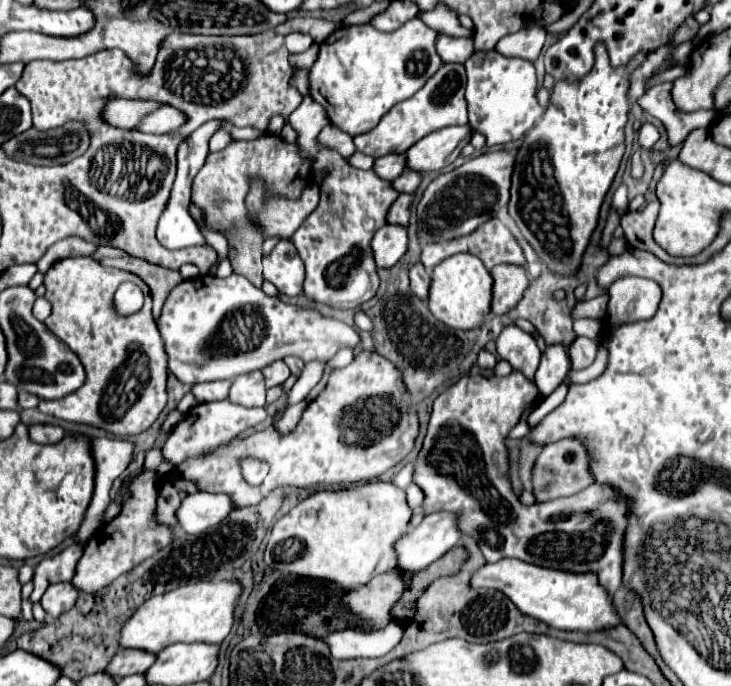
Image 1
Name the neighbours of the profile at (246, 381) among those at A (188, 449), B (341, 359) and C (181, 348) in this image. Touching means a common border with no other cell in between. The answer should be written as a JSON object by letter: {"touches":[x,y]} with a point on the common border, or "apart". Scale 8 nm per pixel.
{"A":{"touches":[244,405]},"B":"apart","C":{"touches":[246,373]}}

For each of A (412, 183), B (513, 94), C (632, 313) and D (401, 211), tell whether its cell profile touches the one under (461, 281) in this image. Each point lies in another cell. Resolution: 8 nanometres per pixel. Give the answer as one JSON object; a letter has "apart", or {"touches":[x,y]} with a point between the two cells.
{"A":"apart","B":"apart","C":"apart","D":"apart"}

